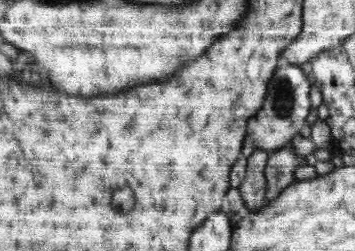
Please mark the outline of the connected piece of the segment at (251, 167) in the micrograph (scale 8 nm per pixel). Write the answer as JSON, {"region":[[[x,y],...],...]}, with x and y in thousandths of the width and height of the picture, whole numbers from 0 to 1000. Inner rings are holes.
{"region":[[[721,594],[699,625],[693,705],[670,753],[690,821],[704,841],[732,833],[752,805],[752,709],[746,705],[746,657],[755,614],[744,598]]]}

